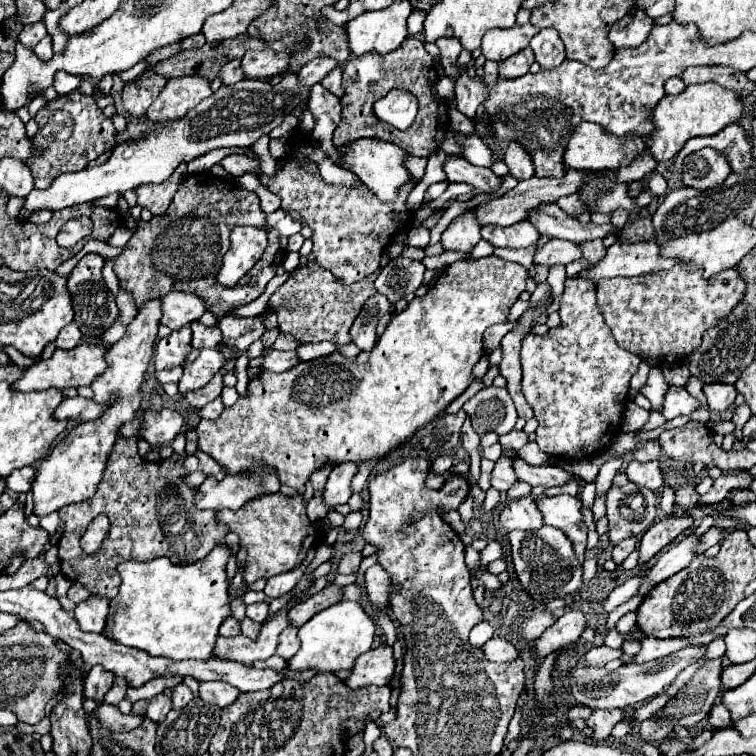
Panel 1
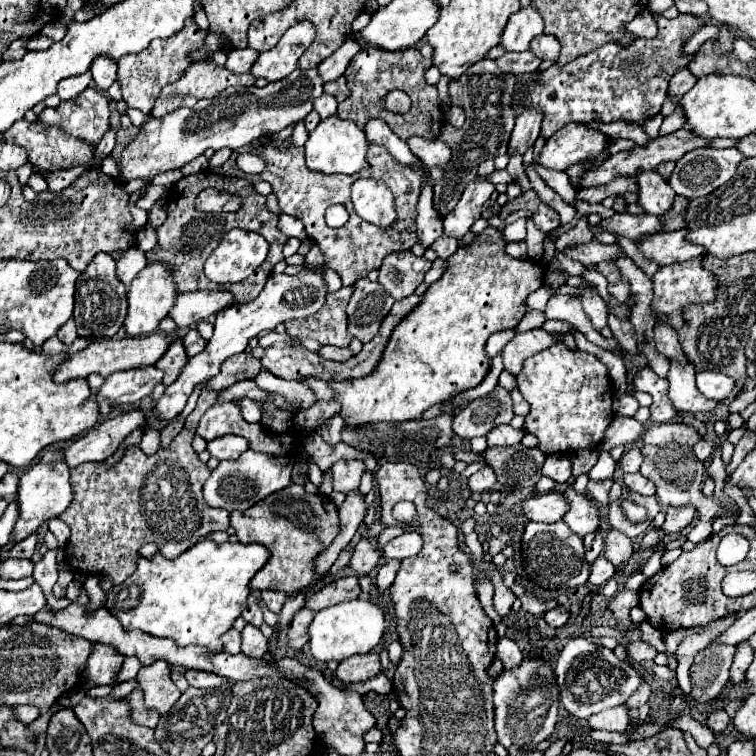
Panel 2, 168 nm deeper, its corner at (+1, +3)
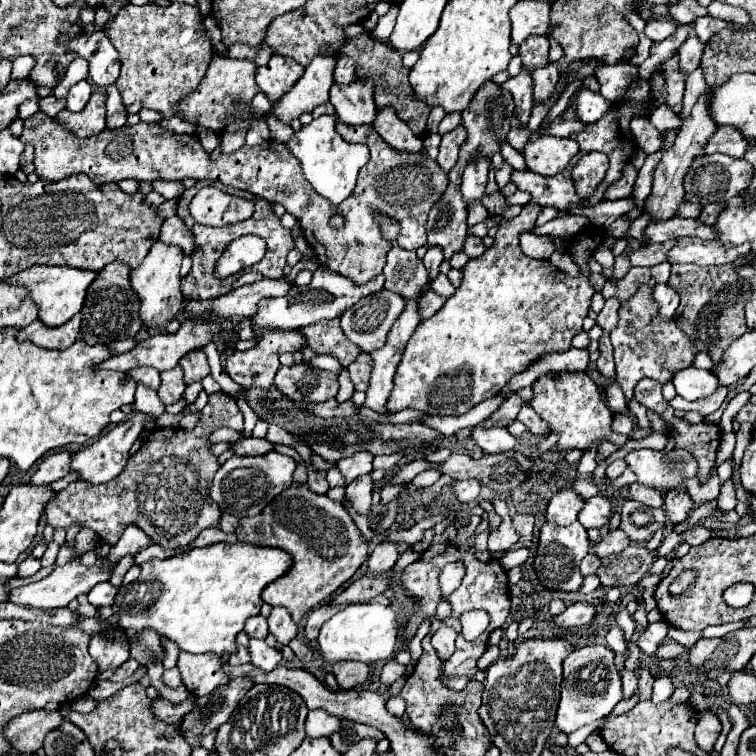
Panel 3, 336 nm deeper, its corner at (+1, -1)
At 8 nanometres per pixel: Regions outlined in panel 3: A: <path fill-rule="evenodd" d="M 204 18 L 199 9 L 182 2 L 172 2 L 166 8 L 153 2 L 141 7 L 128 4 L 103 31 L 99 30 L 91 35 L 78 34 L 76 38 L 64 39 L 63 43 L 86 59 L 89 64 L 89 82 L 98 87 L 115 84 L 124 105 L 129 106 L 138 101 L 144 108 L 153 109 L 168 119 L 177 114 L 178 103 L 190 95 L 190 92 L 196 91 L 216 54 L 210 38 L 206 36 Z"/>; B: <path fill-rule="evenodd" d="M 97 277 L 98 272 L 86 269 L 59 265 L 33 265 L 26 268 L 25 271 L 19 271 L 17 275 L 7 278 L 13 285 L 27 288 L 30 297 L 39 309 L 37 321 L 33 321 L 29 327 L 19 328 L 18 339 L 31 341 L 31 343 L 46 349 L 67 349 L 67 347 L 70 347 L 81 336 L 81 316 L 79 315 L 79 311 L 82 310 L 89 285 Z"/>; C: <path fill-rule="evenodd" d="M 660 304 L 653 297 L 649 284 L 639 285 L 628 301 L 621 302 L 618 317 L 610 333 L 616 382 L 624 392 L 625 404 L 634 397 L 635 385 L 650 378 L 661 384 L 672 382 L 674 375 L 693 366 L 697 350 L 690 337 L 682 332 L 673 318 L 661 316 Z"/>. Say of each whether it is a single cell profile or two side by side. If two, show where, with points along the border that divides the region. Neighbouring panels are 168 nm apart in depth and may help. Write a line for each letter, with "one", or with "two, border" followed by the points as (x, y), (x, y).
A: two, border (104, 30), (103, 32), (116, 49), (120, 62), (119, 74), (114, 81), (115, 83)
B: two, border (78, 314), (74, 314), (57, 326), (48, 326), (38, 320)
C: one

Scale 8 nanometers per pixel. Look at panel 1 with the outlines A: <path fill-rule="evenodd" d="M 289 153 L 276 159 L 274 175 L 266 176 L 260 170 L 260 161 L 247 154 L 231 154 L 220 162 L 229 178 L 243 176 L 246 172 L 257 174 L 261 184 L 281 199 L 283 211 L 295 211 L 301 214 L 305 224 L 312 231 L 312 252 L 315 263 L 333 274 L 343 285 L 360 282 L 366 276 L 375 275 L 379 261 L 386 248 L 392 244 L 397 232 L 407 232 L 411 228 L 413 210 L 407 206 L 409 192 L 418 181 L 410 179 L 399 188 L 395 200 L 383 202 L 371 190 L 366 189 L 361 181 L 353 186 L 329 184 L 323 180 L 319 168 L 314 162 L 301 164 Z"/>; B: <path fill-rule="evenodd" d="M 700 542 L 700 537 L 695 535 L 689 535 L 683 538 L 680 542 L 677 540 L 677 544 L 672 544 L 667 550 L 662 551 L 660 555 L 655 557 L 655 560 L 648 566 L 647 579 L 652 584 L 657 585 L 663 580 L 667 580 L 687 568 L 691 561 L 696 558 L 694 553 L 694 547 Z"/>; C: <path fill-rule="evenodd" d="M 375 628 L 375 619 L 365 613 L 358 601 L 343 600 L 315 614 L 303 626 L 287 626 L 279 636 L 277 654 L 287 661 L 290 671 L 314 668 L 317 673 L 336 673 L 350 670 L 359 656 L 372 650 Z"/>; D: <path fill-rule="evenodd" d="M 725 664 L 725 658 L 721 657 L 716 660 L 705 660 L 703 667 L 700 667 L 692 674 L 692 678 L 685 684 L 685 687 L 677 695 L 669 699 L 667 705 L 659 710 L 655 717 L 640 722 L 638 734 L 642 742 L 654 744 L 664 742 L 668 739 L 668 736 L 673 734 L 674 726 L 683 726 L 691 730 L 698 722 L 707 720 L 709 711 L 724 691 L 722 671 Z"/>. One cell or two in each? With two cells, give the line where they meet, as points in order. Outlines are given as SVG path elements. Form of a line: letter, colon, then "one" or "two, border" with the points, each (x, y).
A: one
B: one
C: two, border (299, 627), (297, 630), (299, 648), (287, 661)
D: one

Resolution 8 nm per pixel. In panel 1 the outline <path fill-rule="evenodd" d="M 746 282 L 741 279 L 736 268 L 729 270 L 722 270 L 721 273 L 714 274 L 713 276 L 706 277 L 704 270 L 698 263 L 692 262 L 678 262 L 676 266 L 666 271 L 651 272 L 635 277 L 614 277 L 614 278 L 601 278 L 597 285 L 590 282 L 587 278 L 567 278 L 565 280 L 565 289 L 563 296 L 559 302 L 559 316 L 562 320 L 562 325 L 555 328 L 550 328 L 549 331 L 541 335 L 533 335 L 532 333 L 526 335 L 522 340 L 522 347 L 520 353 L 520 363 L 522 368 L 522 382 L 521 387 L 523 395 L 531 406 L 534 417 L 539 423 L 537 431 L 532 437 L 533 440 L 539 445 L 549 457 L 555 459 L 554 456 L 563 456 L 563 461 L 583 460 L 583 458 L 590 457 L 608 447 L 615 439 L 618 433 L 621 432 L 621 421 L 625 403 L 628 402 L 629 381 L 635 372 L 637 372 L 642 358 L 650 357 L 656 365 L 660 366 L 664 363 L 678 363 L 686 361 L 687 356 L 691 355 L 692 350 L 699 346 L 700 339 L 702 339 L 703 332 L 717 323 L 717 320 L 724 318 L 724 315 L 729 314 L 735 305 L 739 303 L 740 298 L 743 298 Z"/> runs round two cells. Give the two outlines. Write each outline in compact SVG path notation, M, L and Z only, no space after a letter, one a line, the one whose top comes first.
M678 262L666 271L635 277L601 278L596 285L596 300L618 346L640 356L650 357L660 366L686 361L692 350L699 346L703 332L729 314L743 298L745 287L746 282L741 279L736 268L706 277L698 263Z
M567 278L565 280L565 289L563 290L563 296L561 296L561 301L559 302L559 316L562 320L562 325L555 328L550 328L549 331L541 335L533 335L532 333L526 335L522 340L522 347L520 353L520 363L522 368L522 382L521 387L523 395L527 400L529 406L531 406L534 417L539 423L537 426L537 431L532 437L533 440L539 445L539 448L543 450L545 454L548 454L549 457L555 459L554 456L563 456L565 458L563 461L574 461L574 460L583 460L583 458L590 457L608 447L610 443L615 439L618 433L621 432L621 421L623 409L625 403L628 402L628 392L629 392L629 381L635 372L637 372L639 364L642 362L643 356L635 354L634 352L629 352L618 346L615 339L613 339L613 334L611 328L605 323L605 318L603 317L602 310L599 308L596 300L596 285L593 282L587 280L587 278Z

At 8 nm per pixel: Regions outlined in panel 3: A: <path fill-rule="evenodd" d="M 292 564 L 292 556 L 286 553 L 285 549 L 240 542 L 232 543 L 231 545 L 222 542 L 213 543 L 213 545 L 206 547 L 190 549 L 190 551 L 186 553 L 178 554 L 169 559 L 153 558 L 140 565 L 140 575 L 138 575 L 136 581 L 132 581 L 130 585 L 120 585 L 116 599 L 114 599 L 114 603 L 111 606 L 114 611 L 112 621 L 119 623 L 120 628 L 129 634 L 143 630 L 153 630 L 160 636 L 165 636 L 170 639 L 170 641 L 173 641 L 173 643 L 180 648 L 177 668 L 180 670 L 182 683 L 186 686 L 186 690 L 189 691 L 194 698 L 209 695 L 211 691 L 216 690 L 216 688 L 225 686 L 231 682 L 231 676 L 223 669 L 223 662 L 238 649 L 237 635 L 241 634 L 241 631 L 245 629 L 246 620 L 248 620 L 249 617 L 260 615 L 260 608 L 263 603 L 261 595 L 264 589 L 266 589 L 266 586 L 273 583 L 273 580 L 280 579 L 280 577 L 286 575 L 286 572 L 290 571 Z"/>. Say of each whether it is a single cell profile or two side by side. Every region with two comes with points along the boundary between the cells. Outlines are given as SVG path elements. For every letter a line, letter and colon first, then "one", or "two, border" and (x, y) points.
A: two, border (180, 650), (192, 653), (213, 651), (217, 654), (222, 654), (226, 658)

